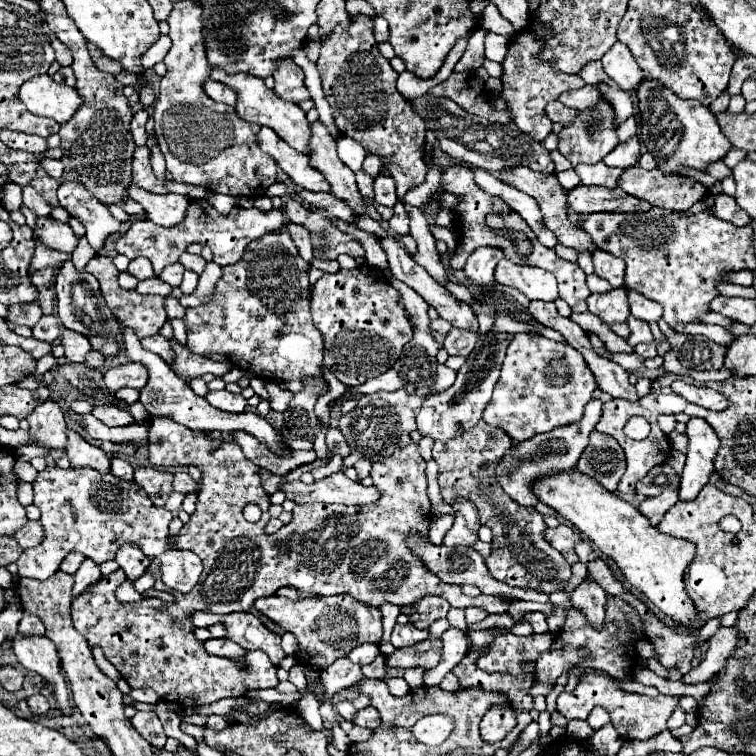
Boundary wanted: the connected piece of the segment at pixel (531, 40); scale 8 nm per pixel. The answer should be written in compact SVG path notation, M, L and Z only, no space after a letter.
M528 29L518 31L508 41L508 51L502 61L502 91L500 97L506 101L506 109L510 111L512 123L526 135L530 135L534 141L544 141L550 133L554 123L546 117L546 105L550 101L556 101L560 93L584 87L584 79L580 75L566 75L560 71L554 71L548 63L542 63L538 59L538 51L542 51L542 41Z

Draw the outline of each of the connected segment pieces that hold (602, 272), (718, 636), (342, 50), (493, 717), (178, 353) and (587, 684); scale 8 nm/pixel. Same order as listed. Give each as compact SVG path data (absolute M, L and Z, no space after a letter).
M596 249L592 253L594 259L594 273L602 279L606 279L612 287L622 287L624 285L624 261L610 255L608 251Z
M734 625L732 627L720 627L708 643L706 659L696 669L686 673L682 677L682 681L684 683L702 683L702 681L708 681L712 675L720 673L722 667L726 665L726 659L738 647L738 639L740 639L738 627L734 627Z
M356 15L348 29L338 27L338 31L332 31L322 43L318 71L326 101L334 111L336 127L342 135L358 141L368 153L384 157L384 165L388 167L390 177L396 181L398 199L402 199L404 193L420 185L428 173L428 165L422 161L426 127L396 89L398 73L378 51L373 20Z
M492 707L482 718L480 735L488 743L496 743L504 739L504 735L516 725L514 713L508 707Z
M170 339L170 347L174 351L174 361L170 363L170 367L184 381L202 377L204 373L212 373L214 377L222 377L232 367L226 359L224 361L214 361L214 359L208 359L208 357L202 357L202 355L194 355L194 353L188 351L186 345L178 343L176 339Z
M586 673L584 679L576 685L572 693L560 693L556 705L557 711L569 720L586 720L594 707L604 707L610 713L612 723L614 723L620 737L624 737L624 739L648 739L648 737L654 737L656 733L666 729L666 723L668 723L672 711L678 707L678 701L680 701L680 697L662 695L662 693L658 697L628 693L628 691L620 689L610 675Z

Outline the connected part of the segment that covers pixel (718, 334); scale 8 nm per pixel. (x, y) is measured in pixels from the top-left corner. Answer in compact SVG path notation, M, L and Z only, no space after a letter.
M692 323L692 325L678 325L676 331L682 331L682 333L702 333L702 335L706 335L708 339L716 341L718 345L726 345L726 347L730 347L730 345L736 341L736 337L734 337L728 329L724 329L724 327L720 327L720 325Z

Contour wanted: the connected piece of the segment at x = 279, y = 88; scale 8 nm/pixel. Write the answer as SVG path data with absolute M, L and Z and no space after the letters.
M294 61L278 63L278 69L274 71L274 79L276 79L274 93L284 101L300 103L310 99L310 93L304 85L304 73Z

